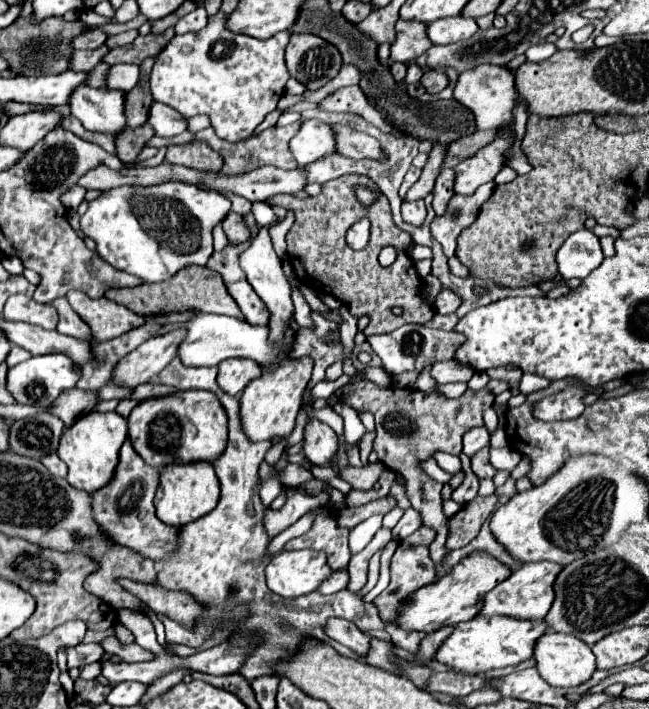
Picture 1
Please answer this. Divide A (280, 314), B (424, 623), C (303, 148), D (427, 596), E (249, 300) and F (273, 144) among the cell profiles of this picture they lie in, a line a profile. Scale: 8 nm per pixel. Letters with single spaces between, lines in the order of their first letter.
A
B D
C
E
F

